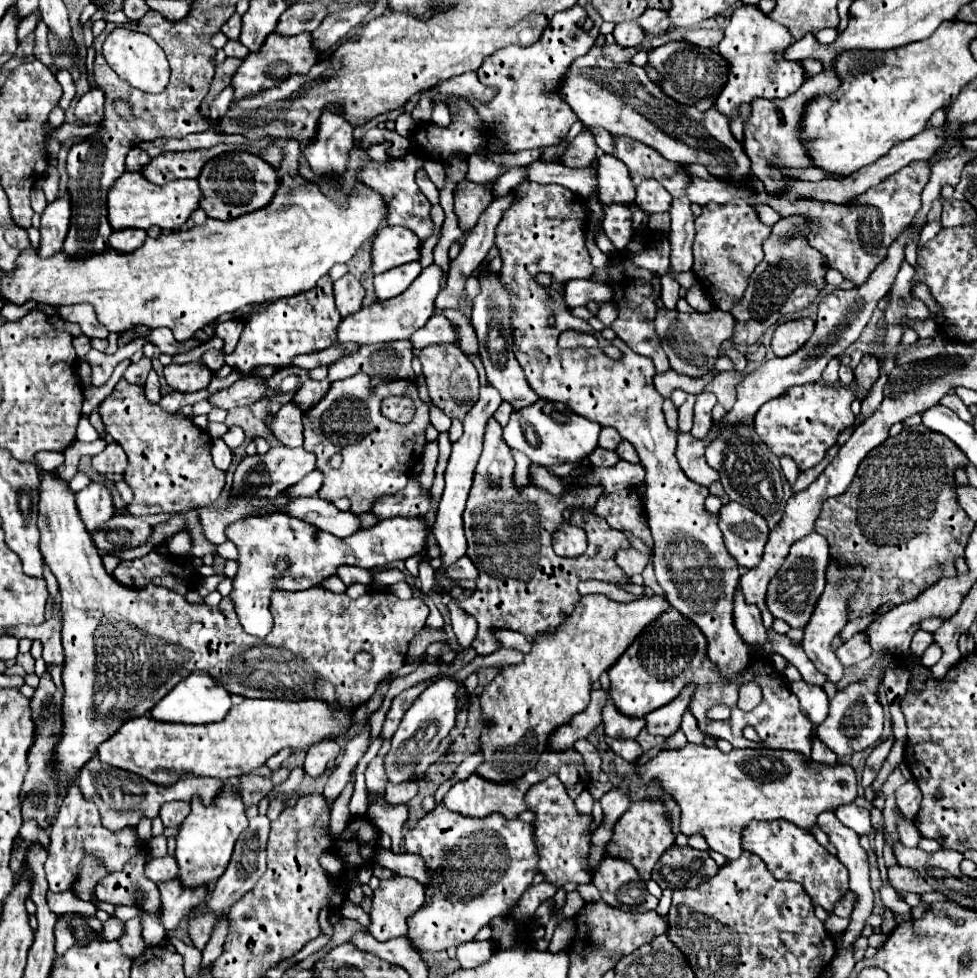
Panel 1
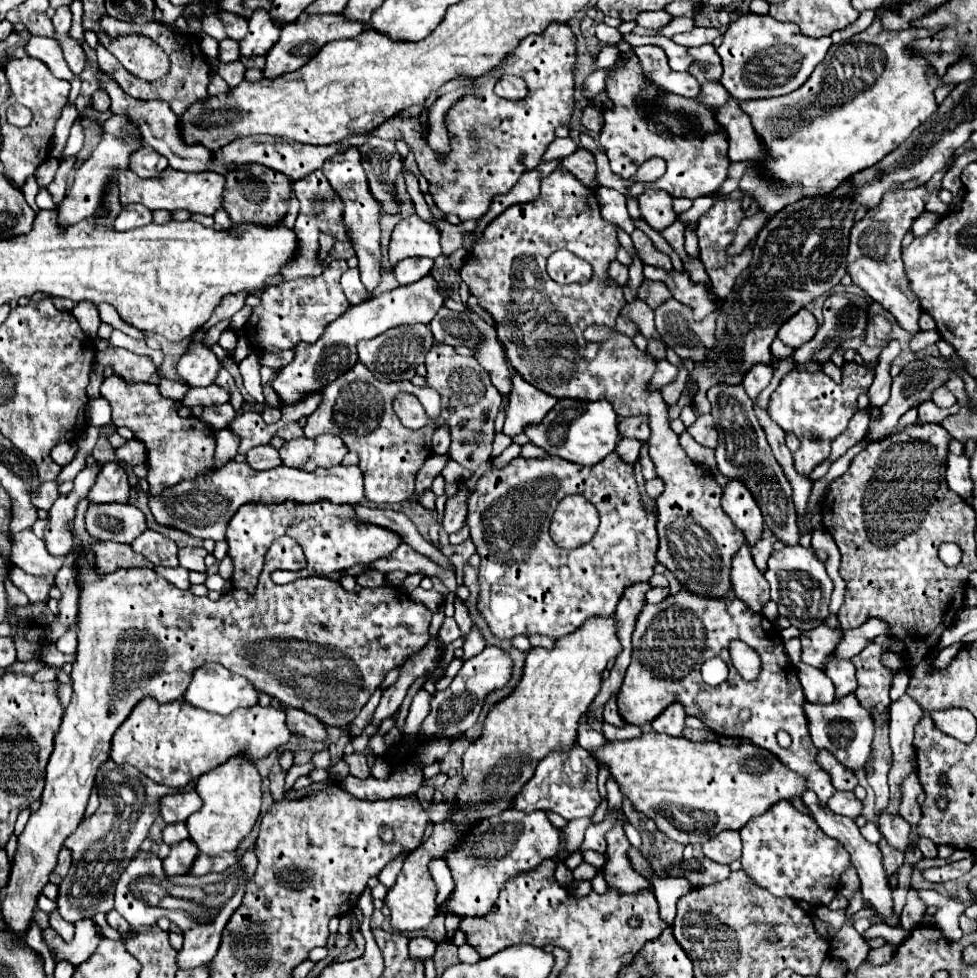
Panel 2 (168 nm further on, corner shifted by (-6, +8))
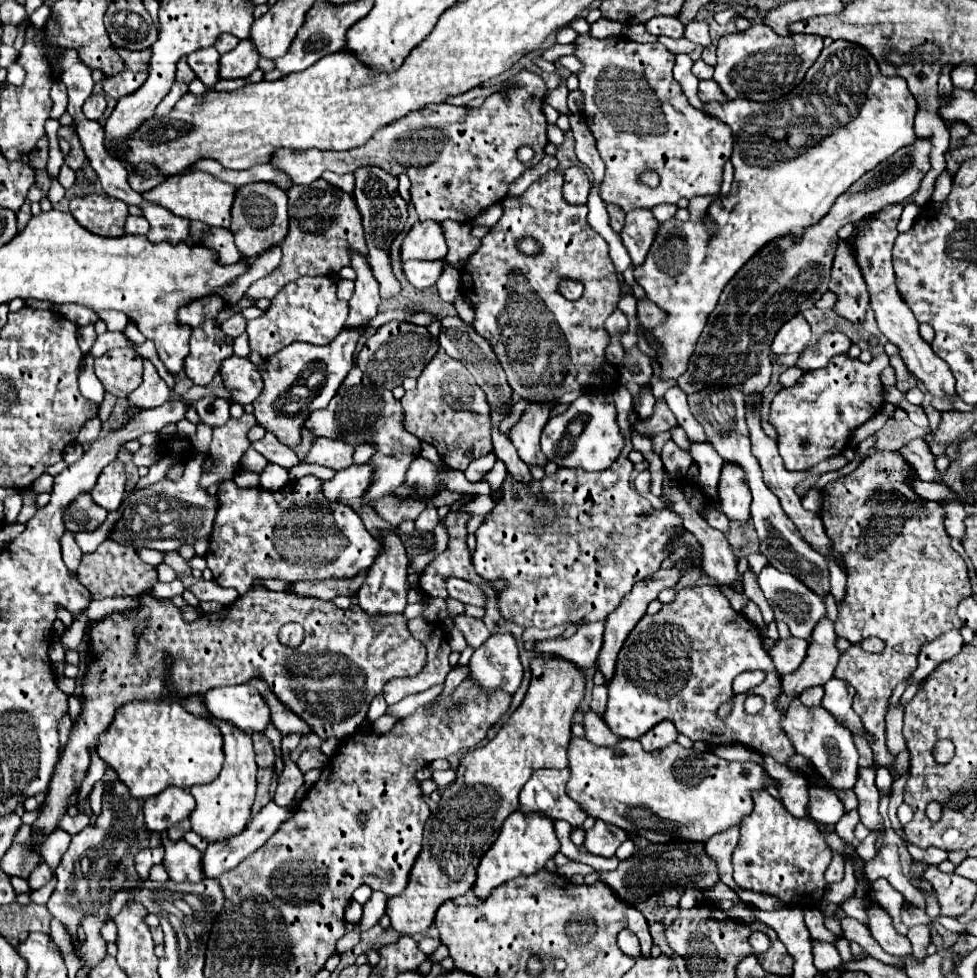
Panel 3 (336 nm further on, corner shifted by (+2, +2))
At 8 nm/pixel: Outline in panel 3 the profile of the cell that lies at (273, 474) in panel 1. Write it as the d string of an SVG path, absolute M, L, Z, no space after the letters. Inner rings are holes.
M317 437L305 461L325 465L325 467L331 467L331 469L339 471L339 469L345 469L345 467L353 465L353 451L355 449L349 447L349 443L341 443L337 439Z

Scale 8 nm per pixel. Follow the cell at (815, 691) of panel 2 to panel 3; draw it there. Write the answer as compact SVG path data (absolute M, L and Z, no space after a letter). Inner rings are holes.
M809 687L809 689L805 689L803 693L801 693L801 703L805 703L807 707L817 707L817 705L821 705L821 699L823 699L823 687Z

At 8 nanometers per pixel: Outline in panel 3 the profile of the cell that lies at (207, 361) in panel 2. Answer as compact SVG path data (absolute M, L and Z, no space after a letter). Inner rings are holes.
M213 295L213 299L197 299L189 303L189 307L181 307L181 311L177 313L177 323L191 327L191 339L189 339L191 351L185 359L185 375L195 385L209 385L215 373L219 371L221 361L233 353L233 339L221 331L221 325L217 321L217 313L225 307L227 303L223 301L223 297Z

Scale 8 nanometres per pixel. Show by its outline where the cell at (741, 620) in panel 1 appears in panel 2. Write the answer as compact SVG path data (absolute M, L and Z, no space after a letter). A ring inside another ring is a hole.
M743 545L733 557L731 569L731 585L735 595L753 609L753 613L761 613L769 601L769 583L763 573L757 569L749 545Z

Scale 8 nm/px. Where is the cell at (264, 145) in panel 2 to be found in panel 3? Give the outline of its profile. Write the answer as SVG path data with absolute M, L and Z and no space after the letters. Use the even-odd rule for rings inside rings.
M521 71L511 81L519 83L517 91L495 93L479 109L463 111L447 103L429 105L389 127L381 127L361 147L349 151L277 151L271 165L281 167L295 185L309 185L323 171L355 173L357 167L373 163L373 167L387 169L395 177L407 173L411 181L411 203L417 209L419 221L453 219L469 223L489 205L501 203L509 195L509 185L545 155L547 121L541 105L547 87L541 77L527 71ZM525 145L535 151L531 163L517 159L517 149Z

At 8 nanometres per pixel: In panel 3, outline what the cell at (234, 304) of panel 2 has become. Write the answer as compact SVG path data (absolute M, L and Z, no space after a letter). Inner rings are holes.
M317 179L311 185L295 185L287 191L289 195L289 233L281 243L283 261L267 277L251 285L249 293L255 299L269 297L273 299L285 283L297 281L303 275L331 275L339 273L349 263L349 247L367 255L361 213L353 203L353 195L343 193L339 187L333 187L325 179Z

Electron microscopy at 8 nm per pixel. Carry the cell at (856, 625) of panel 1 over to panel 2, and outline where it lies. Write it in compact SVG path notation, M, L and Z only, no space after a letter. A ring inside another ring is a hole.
M819 625L817 629L811 629L809 633L801 633L799 639L803 647L803 653L801 653L803 663L823 669L825 659L837 647L837 641L841 641L841 629L833 631L827 625Z

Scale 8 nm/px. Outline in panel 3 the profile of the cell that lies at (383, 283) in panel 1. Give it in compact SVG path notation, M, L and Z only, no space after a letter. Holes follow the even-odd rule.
M405 261L403 271L409 283L417 289L427 289L437 283L439 275L443 273L443 261Z

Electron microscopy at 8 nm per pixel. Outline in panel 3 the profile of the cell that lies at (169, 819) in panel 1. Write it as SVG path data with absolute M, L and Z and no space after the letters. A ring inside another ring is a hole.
M167 787L163 793L149 797L143 805L145 823L151 831L165 831L171 825L177 825L181 819L189 817L195 809L195 799L187 789Z

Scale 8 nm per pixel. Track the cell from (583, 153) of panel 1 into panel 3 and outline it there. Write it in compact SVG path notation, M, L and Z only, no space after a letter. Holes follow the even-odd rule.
M571 167L565 171L565 185L563 185L563 199L569 205L585 205L589 197L589 177L583 169Z

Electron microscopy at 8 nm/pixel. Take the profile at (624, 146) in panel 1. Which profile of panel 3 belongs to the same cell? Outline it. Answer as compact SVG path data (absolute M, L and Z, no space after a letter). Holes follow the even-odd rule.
M587 33L577 35L573 55L583 63L583 67L575 73L579 79L579 91L585 95L583 119L593 133L597 151L605 163L605 177L599 185L601 199L605 203L619 205L623 211L633 211L637 207L651 209L661 203L677 203L683 197L691 199L697 195L719 193L723 181L723 165L731 157L733 135L727 123L709 117L689 105L689 101L681 93L679 83L671 75L675 63L673 53L665 51L659 41L635 43L629 39L627 43L623 37L595 39ZM643 171L655 171L661 177L659 187L651 189L649 185L641 183L639 177Z

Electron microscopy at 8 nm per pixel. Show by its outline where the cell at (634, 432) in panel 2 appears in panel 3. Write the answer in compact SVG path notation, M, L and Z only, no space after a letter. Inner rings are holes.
M661 399L661 401L655 403L653 417L649 421L637 421L635 427L637 427L637 431L641 435L645 435L645 433L653 433L655 435L659 431L671 431L671 429L675 429L677 427L677 419L671 413L671 409L667 407L667 403Z

